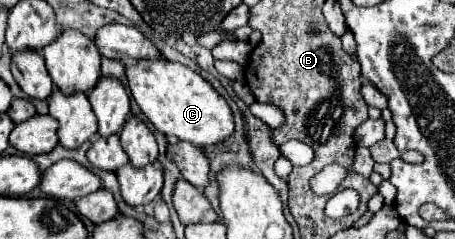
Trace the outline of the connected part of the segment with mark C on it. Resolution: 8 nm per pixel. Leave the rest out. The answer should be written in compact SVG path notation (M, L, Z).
M168 59L138 61L136 65L126 67L126 77L142 113L164 135L174 135L200 149L220 145L232 137L234 115L230 105L206 79L186 65L172 63Z

